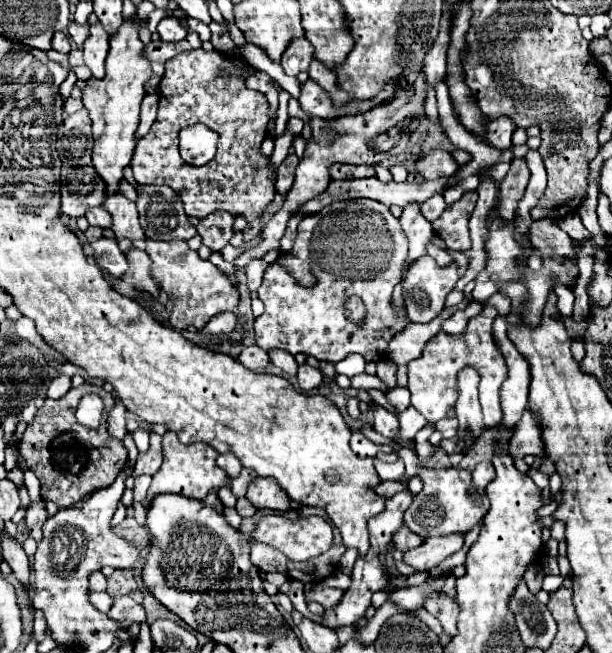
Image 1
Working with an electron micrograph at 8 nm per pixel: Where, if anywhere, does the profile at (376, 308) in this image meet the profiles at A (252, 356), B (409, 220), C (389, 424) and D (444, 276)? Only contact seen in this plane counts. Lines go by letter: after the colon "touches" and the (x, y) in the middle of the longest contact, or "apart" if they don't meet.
A: touches (260, 347)
B: touches (406, 238)
C: apart
D: touches (403, 274)

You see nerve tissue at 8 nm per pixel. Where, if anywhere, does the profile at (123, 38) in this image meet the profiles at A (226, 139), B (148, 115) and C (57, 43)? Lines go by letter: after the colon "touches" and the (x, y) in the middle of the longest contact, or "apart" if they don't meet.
A: touches (133, 152)
B: touches (139, 117)
C: apart

